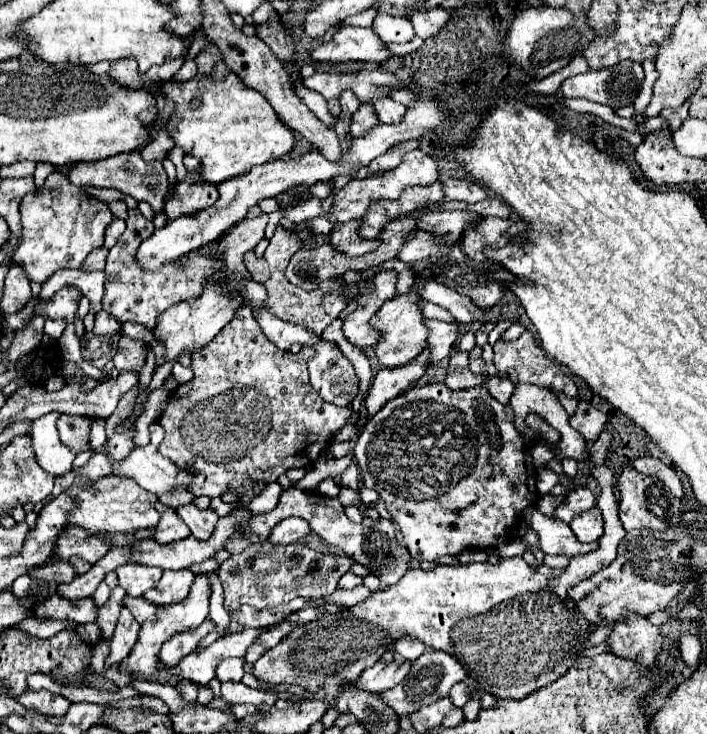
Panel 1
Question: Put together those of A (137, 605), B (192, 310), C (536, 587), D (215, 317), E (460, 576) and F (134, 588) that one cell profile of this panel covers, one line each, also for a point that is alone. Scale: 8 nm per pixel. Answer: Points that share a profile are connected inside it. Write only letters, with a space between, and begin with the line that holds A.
A
B D
C E
F

